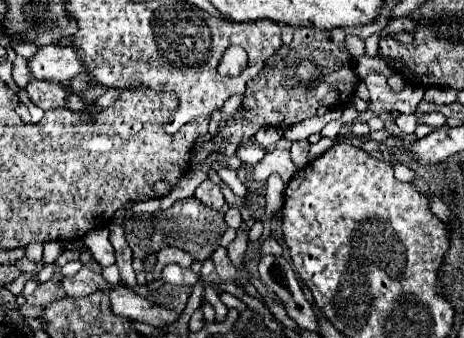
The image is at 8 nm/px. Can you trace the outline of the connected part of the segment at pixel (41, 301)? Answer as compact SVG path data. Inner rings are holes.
M55 273L51 281L37 285L35 293L27 297L27 303L29 303L29 305L43 307L43 305L47 305L47 303L51 303L51 301L63 299L63 297L65 297L65 291L57 285L57 281L59 281L59 279L63 279L63 275L61 275L61 273Z

